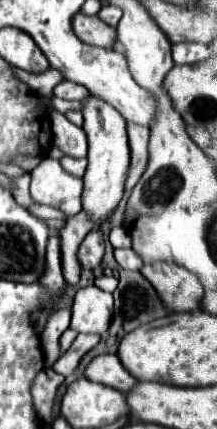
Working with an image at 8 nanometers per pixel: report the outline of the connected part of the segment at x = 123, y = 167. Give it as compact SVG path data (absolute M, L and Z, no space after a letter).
M88 96L84 102L84 132L88 136L88 168L84 174L84 192L82 192L82 210L94 222L94 230L100 230L102 224L110 218L124 196L124 182L130 172L130 146L126 136L126 120L122 114L104 100Z

